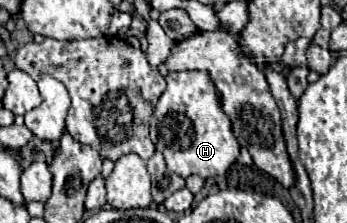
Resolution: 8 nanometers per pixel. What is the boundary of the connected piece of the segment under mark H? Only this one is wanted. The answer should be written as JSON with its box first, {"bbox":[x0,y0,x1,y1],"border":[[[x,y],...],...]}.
{"bbox":[150,72,240,178],"border":[[[170,72],[166,92],[160,96],[150,124],[150,140],[166,158],[168,170],[182,178],[198,174],[212,178],[224,174],[238,158],[240,144],[234,136],[232,122],[222,108],[220,94],[208,72]]]}

